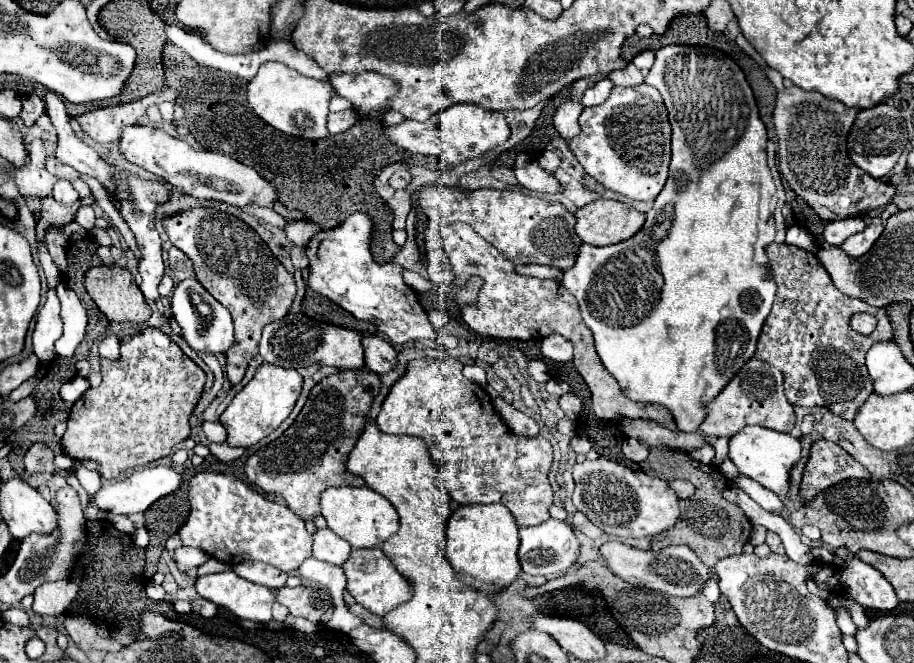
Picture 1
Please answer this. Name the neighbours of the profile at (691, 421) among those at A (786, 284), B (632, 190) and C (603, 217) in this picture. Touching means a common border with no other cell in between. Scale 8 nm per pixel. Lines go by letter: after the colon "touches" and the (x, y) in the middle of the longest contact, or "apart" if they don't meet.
A: touches (774, 295)
B: touches (662, 100)
C: touches (621, 240)

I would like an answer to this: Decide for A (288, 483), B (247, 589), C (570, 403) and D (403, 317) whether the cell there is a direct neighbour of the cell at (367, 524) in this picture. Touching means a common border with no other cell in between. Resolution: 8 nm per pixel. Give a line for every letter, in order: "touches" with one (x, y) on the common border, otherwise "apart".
A: touches (333, 486)
B: apart
C: apart
D: apart

